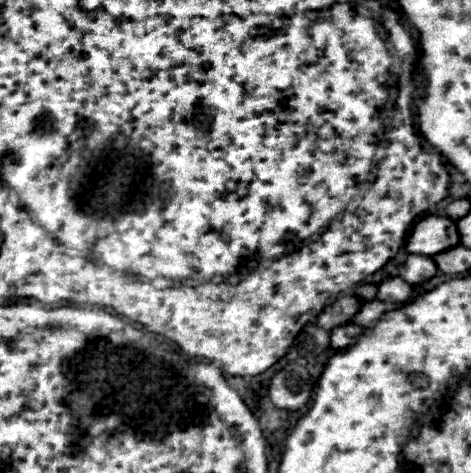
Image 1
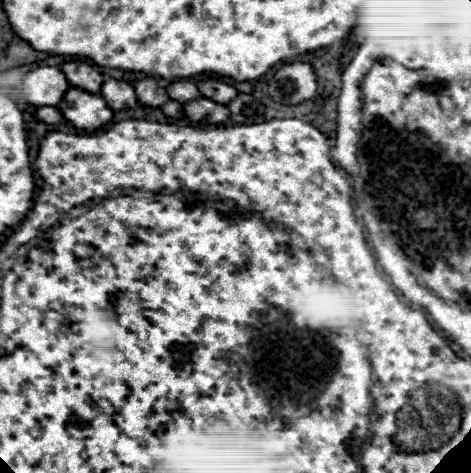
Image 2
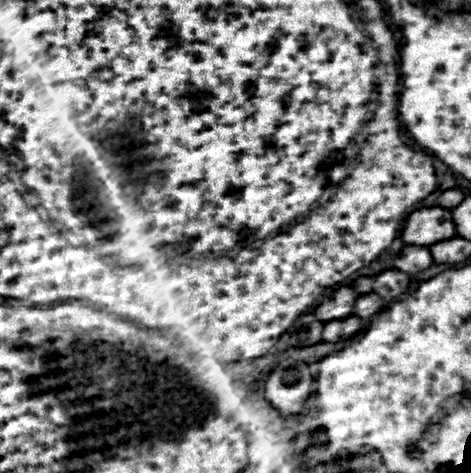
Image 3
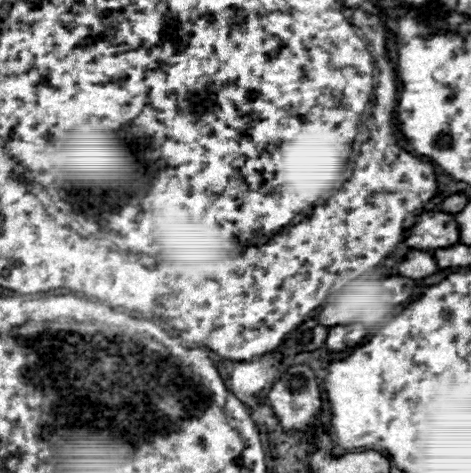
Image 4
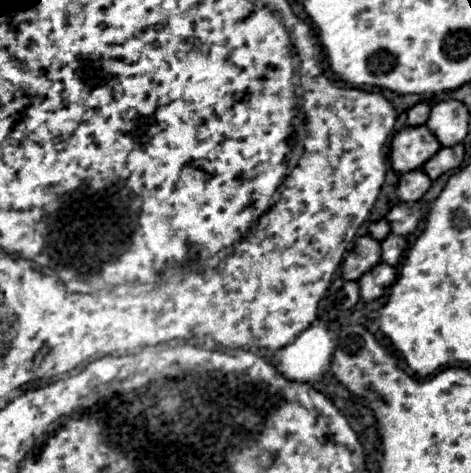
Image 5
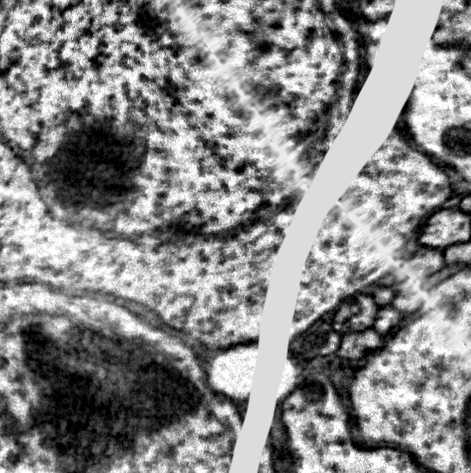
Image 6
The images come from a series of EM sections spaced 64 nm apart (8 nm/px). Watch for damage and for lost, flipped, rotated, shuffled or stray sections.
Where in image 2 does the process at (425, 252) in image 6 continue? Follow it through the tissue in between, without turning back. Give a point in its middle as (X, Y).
(117, 94)

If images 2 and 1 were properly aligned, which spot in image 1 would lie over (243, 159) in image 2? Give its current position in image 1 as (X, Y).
(280, 300)

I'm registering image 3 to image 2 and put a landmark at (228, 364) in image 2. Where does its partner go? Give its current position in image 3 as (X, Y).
(154, 128)

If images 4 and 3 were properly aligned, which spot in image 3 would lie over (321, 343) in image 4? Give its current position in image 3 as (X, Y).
(317, 336)

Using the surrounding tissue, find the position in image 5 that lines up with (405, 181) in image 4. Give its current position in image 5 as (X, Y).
(367, 116)

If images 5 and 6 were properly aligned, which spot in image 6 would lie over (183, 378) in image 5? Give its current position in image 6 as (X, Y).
(115, 341)

